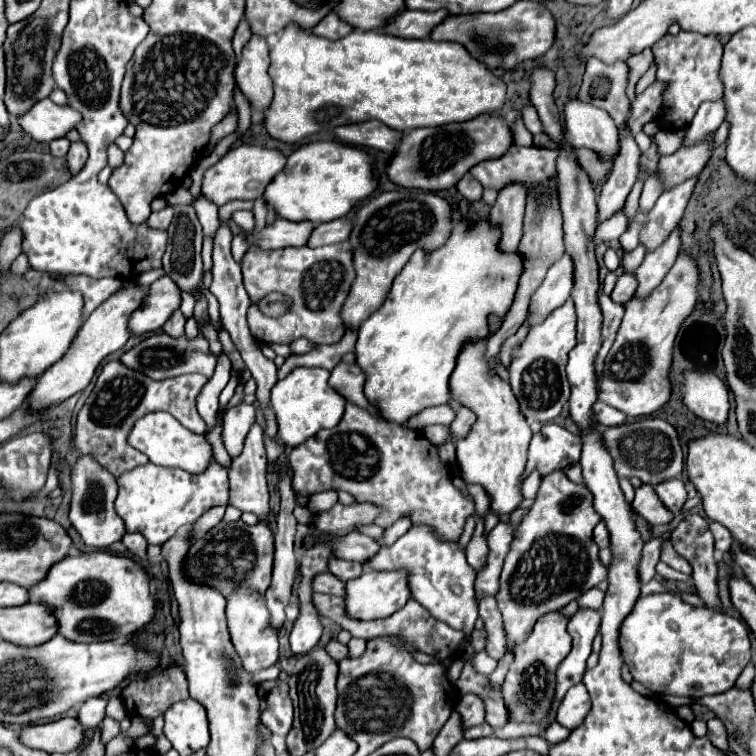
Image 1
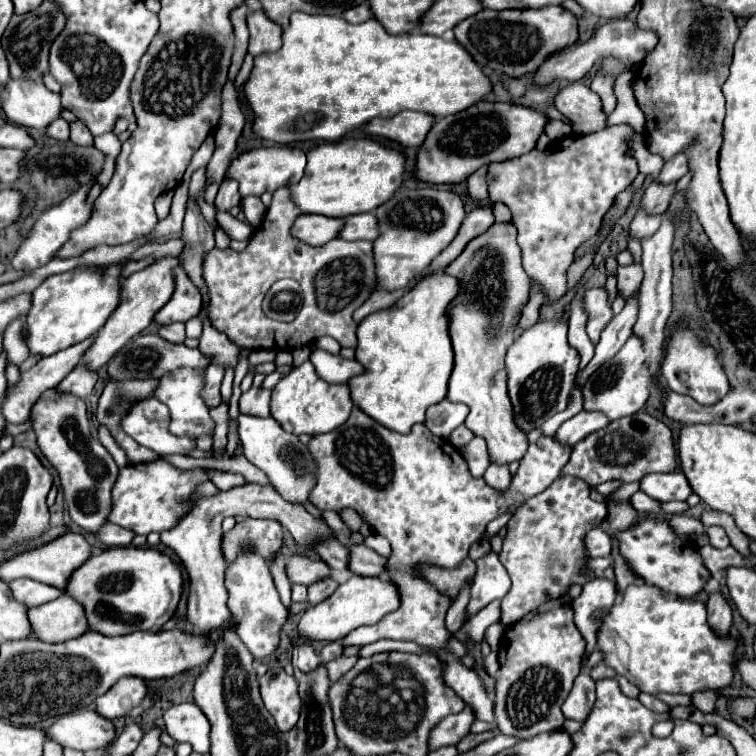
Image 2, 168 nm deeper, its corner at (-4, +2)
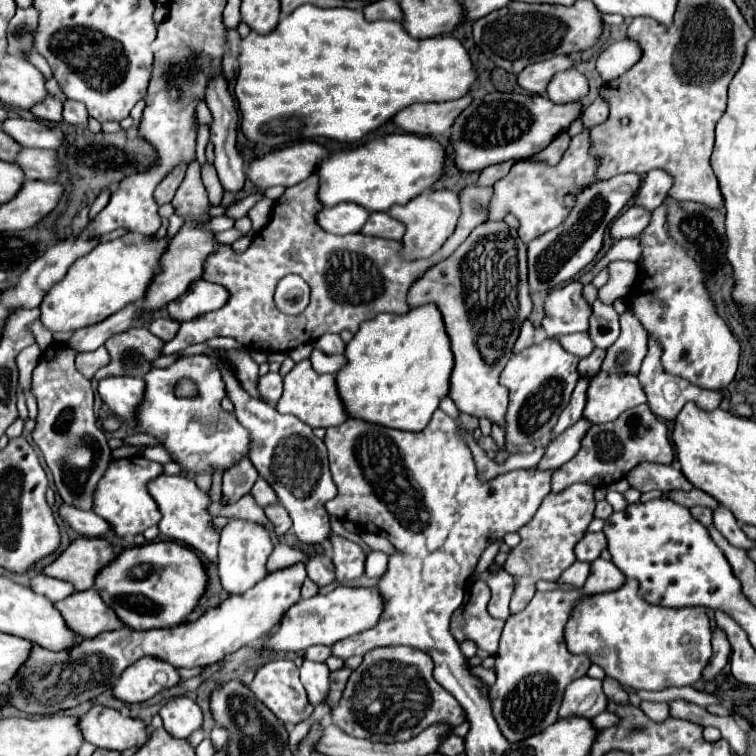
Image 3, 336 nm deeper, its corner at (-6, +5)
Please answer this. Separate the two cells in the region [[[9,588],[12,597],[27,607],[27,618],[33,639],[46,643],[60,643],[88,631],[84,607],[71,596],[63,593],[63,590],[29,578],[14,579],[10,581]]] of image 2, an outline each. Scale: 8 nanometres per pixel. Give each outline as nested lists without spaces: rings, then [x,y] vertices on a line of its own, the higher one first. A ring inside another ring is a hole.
[[[17,578],[9,583],[10,593],[16,601],[24,604],[27,608],[40,606],[56,600],[62,596],[63,590],[54,586],[47,586],[42,582],[30,580],[29,578]]]
[[[63,593],[40,606],[27,608],[33,639],[46,643],[65,642],[88,631],[84,607]]]

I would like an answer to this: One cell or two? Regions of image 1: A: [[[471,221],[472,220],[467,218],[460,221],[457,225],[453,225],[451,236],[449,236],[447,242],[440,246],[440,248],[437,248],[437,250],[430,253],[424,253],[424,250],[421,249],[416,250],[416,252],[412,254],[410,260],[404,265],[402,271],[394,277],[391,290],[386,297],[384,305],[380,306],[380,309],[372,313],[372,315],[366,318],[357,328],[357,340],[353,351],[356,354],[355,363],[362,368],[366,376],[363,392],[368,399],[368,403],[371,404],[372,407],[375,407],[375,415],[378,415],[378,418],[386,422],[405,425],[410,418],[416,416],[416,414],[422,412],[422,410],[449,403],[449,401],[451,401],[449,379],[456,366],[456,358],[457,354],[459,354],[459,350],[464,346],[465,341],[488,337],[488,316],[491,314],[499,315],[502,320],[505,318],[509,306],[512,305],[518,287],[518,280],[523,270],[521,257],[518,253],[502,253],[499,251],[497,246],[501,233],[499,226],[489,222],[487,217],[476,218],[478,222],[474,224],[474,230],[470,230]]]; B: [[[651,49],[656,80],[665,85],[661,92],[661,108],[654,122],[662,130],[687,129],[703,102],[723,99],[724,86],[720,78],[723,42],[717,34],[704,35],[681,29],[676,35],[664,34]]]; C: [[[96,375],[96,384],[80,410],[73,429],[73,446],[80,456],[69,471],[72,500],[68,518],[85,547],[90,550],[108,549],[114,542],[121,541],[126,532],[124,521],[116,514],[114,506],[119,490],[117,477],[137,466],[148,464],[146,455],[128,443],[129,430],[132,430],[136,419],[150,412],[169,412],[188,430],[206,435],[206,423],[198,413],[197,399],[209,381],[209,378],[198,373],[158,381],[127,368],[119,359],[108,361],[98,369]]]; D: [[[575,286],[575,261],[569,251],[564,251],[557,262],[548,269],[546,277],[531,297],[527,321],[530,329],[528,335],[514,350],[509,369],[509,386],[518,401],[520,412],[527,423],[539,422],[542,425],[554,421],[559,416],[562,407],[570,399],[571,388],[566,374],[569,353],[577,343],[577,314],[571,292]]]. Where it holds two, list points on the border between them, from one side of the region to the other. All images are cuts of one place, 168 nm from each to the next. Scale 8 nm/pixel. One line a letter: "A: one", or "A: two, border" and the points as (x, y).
A: one
B: one
C: two, border (80, 455), (91, 453), (116, 477)
D: two, border (570, 297), (541, 321), (536, 322), (530, 327)

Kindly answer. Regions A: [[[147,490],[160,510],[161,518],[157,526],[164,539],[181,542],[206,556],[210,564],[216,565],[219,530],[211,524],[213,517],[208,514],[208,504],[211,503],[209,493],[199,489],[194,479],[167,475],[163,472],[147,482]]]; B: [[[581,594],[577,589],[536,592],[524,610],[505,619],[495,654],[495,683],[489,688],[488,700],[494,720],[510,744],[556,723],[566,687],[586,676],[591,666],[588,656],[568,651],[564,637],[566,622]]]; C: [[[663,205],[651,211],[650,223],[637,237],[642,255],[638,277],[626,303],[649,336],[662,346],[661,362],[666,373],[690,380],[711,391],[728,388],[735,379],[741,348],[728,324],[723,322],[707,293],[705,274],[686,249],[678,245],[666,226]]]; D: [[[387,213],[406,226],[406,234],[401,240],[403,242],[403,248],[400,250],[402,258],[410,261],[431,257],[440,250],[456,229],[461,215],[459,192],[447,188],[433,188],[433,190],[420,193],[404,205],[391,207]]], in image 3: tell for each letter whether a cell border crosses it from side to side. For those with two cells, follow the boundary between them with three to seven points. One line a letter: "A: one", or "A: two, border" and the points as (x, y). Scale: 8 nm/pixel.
A: one
B: one
C: one
D: one

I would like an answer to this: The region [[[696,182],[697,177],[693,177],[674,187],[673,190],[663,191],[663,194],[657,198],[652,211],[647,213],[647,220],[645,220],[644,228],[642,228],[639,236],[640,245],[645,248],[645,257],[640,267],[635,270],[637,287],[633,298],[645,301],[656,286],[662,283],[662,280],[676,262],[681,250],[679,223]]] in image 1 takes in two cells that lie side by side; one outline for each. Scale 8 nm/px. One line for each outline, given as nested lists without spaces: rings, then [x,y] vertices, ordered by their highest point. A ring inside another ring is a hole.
[[[697,177],[690,178],[673,190],[663,191],[657,198],[652,211],[647,213],[647,220],[639,236],[640,245],[644,246],[645,253],[659,249],[668,236],[672,235],[672,231],[679,227],[696,182]]]
[[[676,227],[667,241],[659,246],[659,249],[651,253],[645,253],[640,267],[635,270],[637,287],[633,298],[645,301],[648,295],[655,290],[664,280],[674,262],[676,262],[681,250],[680,230]]]

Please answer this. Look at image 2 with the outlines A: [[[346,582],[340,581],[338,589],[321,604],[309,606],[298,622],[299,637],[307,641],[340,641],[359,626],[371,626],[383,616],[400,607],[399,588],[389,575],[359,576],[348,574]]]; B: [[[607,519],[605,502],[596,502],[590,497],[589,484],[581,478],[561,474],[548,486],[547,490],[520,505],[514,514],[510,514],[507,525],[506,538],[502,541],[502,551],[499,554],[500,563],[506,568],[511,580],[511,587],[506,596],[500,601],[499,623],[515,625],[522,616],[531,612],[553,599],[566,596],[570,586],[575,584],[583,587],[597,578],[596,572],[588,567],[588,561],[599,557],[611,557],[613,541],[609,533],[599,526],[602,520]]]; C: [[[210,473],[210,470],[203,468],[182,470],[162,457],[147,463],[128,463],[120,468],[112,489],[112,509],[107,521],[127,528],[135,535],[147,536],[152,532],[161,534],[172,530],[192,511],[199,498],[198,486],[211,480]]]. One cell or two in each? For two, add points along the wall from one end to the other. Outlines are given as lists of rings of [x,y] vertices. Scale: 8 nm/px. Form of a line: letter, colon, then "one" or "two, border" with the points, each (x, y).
A: one
B: two, border (598, 525), (593, 526), (584, 536), (586, 554), (590, 559)
C: one

